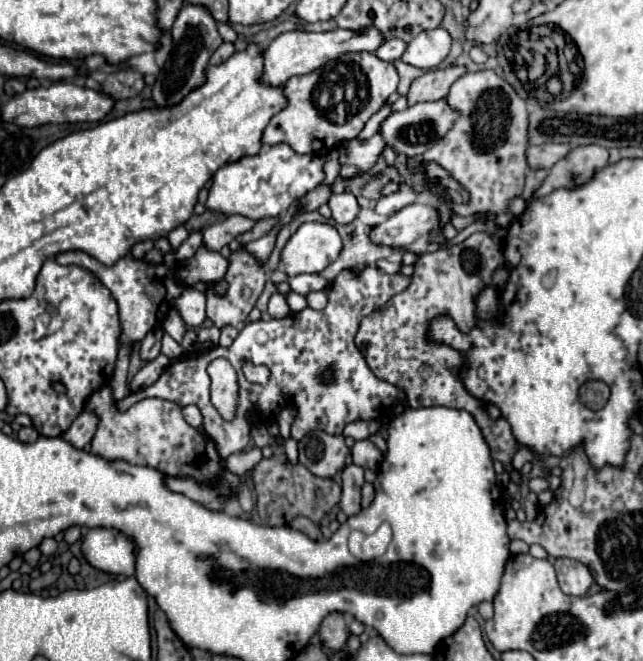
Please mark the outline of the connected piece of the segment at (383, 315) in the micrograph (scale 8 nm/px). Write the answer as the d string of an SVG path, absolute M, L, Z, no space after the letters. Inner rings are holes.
M471 235L455 249L441 249L433 255L421 255L415 263L411 285L403 293L391 297L391 301L387 301L383 309L377 309L361 321L355 335L355 345L365 355L367 365L379 379L385 379L407 391L409 407L443 405L453 409L467 409L479 423L485 441L491 447L493 459L501 461L511 475L511 481L519 485L521 475L513 469L511 459L521 445L515 441L511 425L505 421L505 417L491 419L487 415L485 401L473 397L465 389L459 377L465 367L465 355L445 343L431 341L427 335L429 323L441 315L451 317L459 331L469 333L477 325L475 299L483 291L483 287L491 285L493 273L503 263L503 249L495 241L491 241L489 235Z

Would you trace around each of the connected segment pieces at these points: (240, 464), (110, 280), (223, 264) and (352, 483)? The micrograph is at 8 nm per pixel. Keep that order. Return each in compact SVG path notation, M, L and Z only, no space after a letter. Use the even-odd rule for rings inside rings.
M253 447L251 451L247 451L247 453L237 453L237 455L231 455L231 457L227 457L223 463L227 465L227 469L231 471L231 473L237 473L237 475L245 475L245 471L249 471L249 469L253 469L259 461L261 461L261 449L259 447Z
M67 251L67 253L59 253L55 257L55 261L59 265L79 265L83 269L87 269L89 273L93 273L97 277L97 281L101 281L101 285L105 285L111 291L111 297L117 301L117 309L119 309L119 323L121 323L121 335L119 335L119 357L115 363L115 373L111 379L111 389L113 389L113 399L115 403L119 399L123 399L129 393L127 387L127 367L129 367L129 353L131 347L135 343L139 343L151 329L155 329L159 325L159 319L163 319L167 315L167 311L173 307L175 297L183 291L183 285L177 283L175 279L175 271L169 267L165 267L165 271L171 271L171 283L169 283L169 275L161 273L161 267L149 265L145 261L137 261L131 259L131 255L121 257L113 267L107 267L103 263L99 263L95 257L83 253L83 251Z
M201 247L191 259L187 259L177 275L183 285L195 285L195 283L205 283L205 281L219 281L227 271L227 259L217 253Z
M347 465L343 469L343 497L339 507L345 515L357 515L361 511L361 487L363 487L363 469L359 465Z

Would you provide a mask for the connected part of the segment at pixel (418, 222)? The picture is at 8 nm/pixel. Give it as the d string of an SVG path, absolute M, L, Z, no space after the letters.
M414 202L377 225L371 231L371 239L377 245L407 249L415 239L431 233L435 227L439 227L439 211L431 205Z

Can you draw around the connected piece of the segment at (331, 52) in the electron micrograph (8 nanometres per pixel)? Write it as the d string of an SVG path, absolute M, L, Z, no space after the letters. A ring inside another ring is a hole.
M335 29L335 31L325 31L325 33L289 31L273 39L271 45L265 49L265 71L263 71L261 81L267 85L275 85L275 87L285 85L291 77L311 73L343 53L361 53L361 51L373 53L383 41L385 37L383 33L379 33L379 29L365 29L365 31Z

